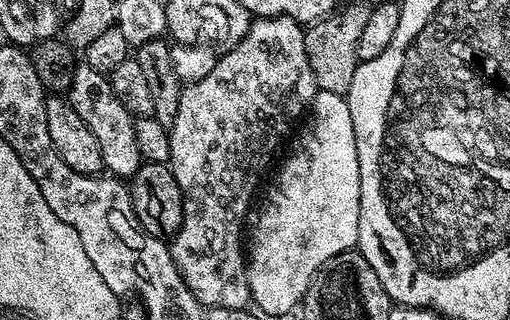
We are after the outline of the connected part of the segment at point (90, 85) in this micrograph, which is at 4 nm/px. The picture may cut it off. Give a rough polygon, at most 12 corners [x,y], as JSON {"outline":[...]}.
{"outline":[[78,63],[67,93],[114,177],[143,163],[106,73]]}

